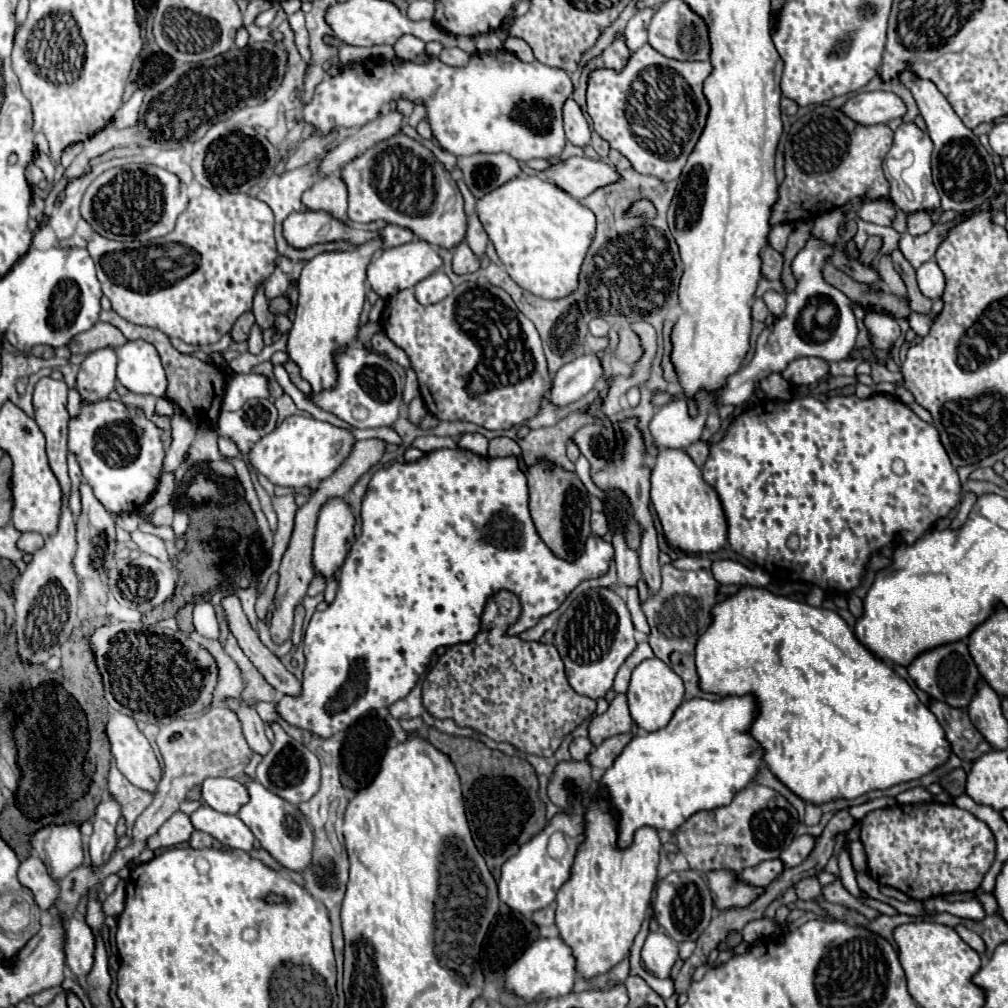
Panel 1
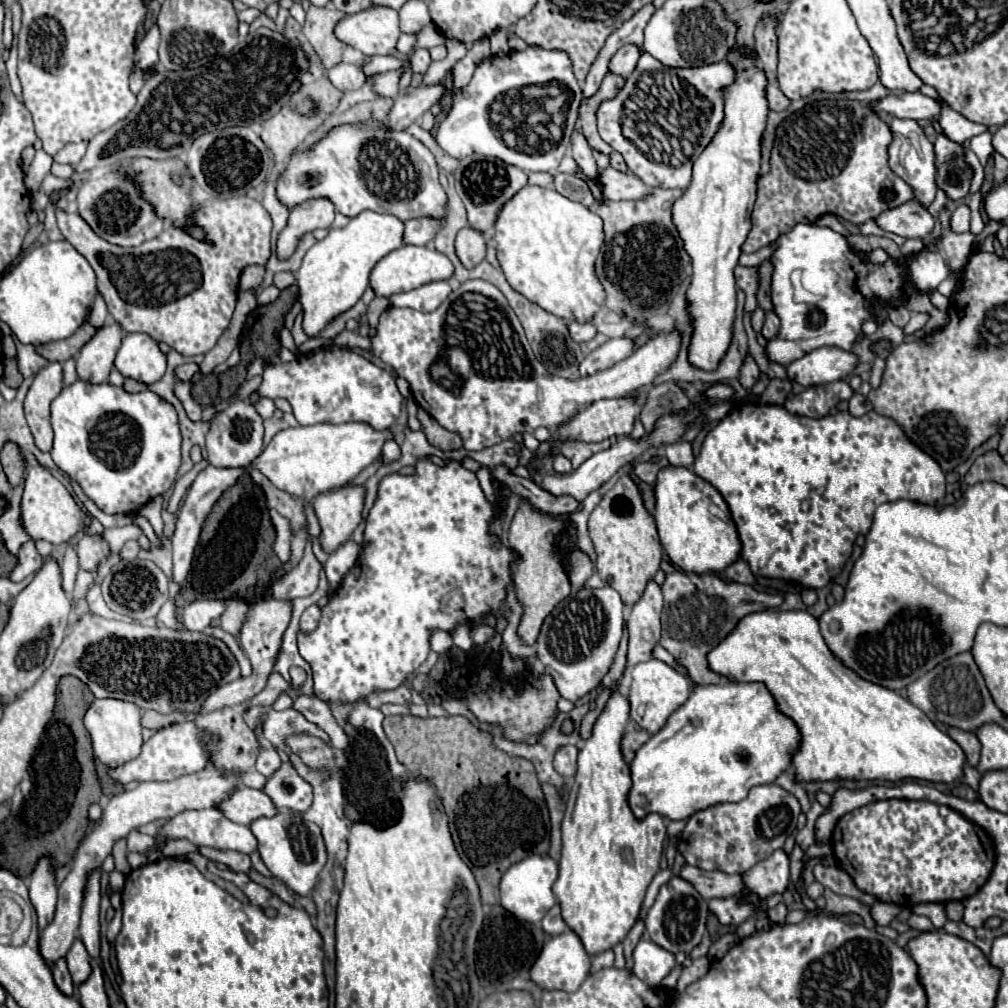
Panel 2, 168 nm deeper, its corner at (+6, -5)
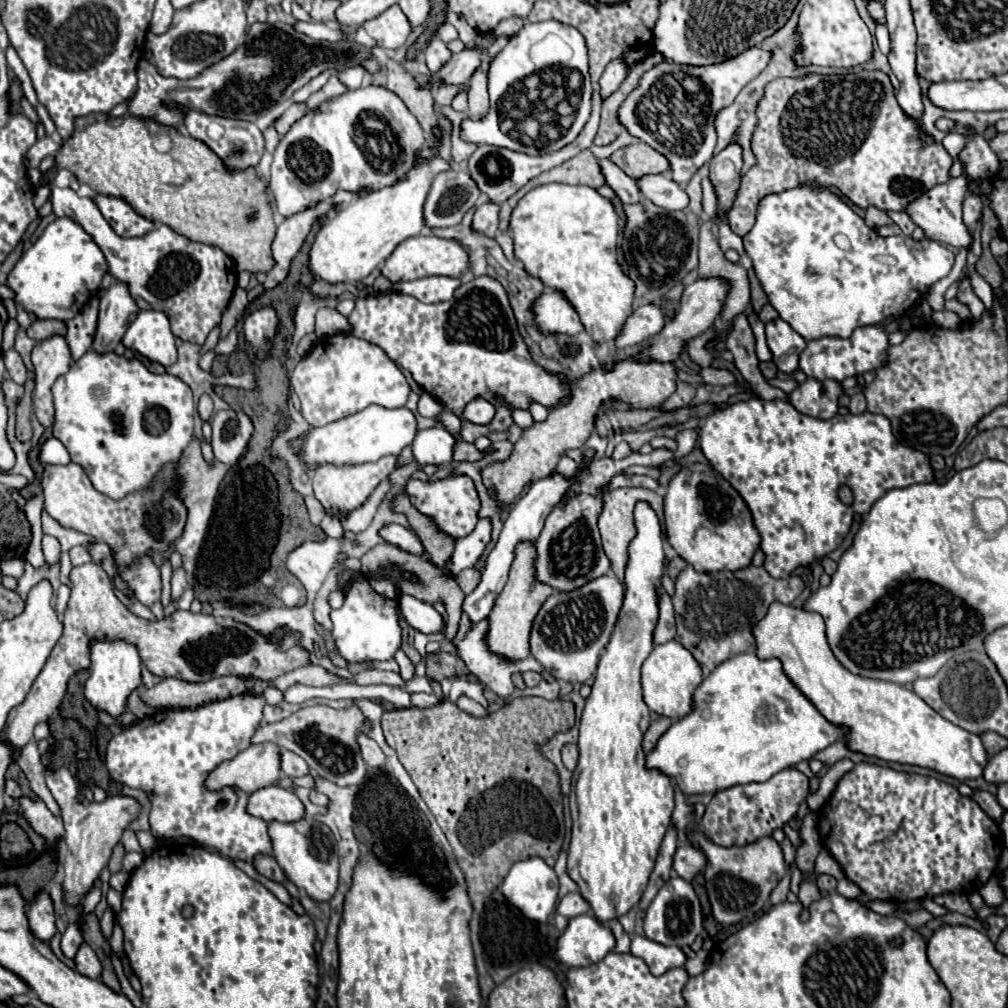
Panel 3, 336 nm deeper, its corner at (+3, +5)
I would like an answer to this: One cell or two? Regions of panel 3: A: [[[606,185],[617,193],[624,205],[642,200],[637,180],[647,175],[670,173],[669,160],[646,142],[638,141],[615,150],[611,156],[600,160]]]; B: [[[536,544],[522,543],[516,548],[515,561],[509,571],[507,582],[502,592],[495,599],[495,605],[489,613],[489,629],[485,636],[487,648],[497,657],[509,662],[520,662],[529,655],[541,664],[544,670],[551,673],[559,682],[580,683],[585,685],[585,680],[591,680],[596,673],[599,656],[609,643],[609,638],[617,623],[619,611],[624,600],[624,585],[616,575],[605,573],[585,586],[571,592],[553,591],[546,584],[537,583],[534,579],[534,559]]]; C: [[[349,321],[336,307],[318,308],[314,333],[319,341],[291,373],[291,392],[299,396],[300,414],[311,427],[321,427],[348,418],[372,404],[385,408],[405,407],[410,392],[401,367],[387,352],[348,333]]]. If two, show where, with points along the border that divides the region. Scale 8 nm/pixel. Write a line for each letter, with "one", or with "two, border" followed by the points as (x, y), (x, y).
A: two, border (608, 159), (622, 169), (636, 181)
B: two, border (554, 591), (544, 600), (529, 628), (528, 644), (530, 654)
C: two, border (347, 333), (328, 335), (319, 340)

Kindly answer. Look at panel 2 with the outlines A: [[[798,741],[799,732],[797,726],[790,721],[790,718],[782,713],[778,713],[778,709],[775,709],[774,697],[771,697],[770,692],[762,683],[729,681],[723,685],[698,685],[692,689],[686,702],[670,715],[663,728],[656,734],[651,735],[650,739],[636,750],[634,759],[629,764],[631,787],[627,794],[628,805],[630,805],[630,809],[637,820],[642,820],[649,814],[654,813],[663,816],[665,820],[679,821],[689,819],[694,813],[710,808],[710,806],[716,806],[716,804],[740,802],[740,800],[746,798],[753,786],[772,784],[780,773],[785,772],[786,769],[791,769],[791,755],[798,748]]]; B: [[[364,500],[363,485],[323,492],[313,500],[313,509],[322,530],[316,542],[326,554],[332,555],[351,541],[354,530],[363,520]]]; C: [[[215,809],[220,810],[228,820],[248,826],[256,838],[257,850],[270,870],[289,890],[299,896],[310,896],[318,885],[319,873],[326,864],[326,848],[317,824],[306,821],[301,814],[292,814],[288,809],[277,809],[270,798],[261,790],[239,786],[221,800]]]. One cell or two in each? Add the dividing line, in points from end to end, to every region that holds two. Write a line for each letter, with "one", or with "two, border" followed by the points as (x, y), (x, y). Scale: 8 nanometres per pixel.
A: one
B: one
C: two, border (277, 809), (268, 816), (261, 815), (256, 818), (249, 826)

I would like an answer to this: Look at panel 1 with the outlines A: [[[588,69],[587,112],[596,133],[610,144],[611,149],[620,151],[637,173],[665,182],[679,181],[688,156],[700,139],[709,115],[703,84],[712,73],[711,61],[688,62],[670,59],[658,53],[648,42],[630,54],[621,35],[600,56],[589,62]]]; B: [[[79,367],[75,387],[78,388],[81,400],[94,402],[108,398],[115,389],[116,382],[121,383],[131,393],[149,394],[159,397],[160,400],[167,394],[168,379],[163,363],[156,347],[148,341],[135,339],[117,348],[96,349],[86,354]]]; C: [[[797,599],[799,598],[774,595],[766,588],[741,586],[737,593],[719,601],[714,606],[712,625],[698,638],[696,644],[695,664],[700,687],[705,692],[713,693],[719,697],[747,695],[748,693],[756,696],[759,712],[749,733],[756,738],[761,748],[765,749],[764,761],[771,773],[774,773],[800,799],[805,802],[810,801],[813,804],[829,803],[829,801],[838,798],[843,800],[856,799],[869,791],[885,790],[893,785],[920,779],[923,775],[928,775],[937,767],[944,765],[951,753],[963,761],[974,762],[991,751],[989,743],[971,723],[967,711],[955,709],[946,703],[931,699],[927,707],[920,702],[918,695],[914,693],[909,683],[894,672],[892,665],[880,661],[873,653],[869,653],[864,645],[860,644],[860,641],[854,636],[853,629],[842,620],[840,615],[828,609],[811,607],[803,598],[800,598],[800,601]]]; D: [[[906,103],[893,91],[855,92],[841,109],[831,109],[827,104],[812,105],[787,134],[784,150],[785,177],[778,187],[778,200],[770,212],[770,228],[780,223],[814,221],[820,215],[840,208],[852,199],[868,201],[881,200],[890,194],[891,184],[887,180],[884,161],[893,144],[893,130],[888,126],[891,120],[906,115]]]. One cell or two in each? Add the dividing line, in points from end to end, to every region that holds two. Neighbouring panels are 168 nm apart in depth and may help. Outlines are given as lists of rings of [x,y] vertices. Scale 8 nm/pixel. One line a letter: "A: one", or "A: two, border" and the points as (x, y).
A: two, border (631, 54), (623, 68), (619, 71), (612, 68), (590, 69)
B: two, border (117, 348), (116, 365), (117, 381)
C: two, border (929, 706), (929, 710), (942, 727), (952, 752)
D: two, border (840, 110), (862, 124), (877, 124), (879, 122), (887, 124)

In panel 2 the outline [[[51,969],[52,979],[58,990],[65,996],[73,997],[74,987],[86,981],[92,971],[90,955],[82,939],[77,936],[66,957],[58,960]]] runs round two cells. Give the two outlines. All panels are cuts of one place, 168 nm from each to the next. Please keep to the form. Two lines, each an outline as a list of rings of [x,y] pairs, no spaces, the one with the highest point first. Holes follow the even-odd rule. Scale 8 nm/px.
[[[78,936],[70,946],[68,953],[66,953],[65,961],[74,986],[80,986],[82,982],[90,977],[92,971],[90,955],[84,947],[82,939]]]
[[[65,958],[58,960],[56,964],[51,966],[52,979],[58,990],[65,996],[73,997],[74,985],[72,983],[72,977],[70,977],[70,971],[66,965]]]

